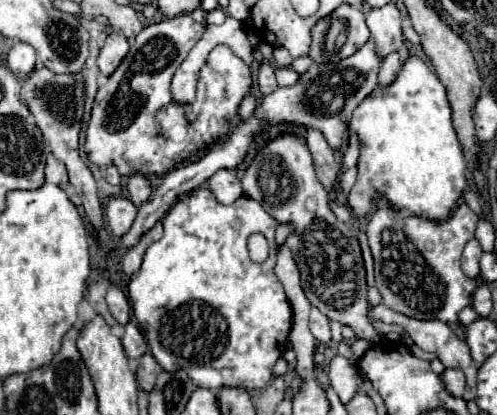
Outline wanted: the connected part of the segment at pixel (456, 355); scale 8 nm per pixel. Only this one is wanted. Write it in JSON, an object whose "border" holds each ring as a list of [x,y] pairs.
{"border":[[[383,303],[373,307],[373,317],[379,319],[379,321],[385,321],[385,323],[391,323],[395,325],[401,325],[415,343],[419,345],[423,351],[431,351],[431,353],[437,353],[439,361],[445,365],[445,367],[451,367],[451,369],[463,369],[465,377],[467,377],[467,389],[465,389],[465,395],[463,399],[473,399],[475,397],[475,391],[477,391],[477,367],[475,367],[475,361],[471,359],[471,353],[469,353],[469,347],[465,341],[461,341],[447,323],[441,323],[437,319],[433,321],[415,321],[415,319],[409,319],[409,317],[403,317],[403,315],[397,315],[395,311],[387,309]]]}

